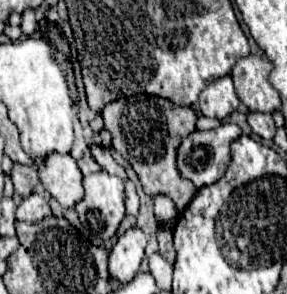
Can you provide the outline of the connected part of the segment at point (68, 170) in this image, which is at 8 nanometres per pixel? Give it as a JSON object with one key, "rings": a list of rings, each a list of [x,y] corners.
{"rings":[[[47,154],[39,164],[39,180],[43,188],[63,206],[73,208],[83,196],[81,170],[69,154]]]}

